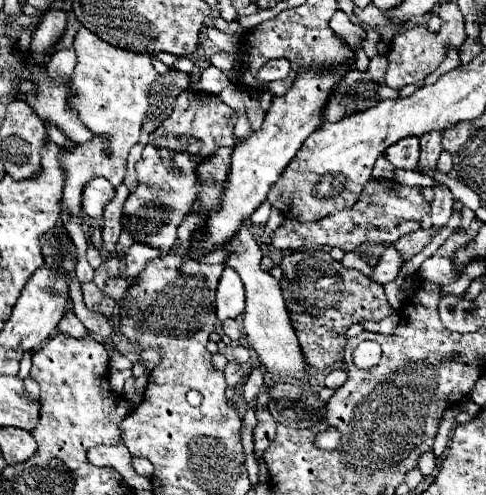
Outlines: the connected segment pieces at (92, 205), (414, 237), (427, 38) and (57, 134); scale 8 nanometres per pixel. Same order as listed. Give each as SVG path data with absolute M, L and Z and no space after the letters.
M91 179L87 191L83 191L83 211L87 211L89 217L101 217L113 197L115 187L107 179Z
M429 227L429 229L417 229L413 233L407 233L403 235L401 239L397 239L395 243L395 249L397 251L403 251L403 255L407 255L405 261L409 261L413 255L417 255L425 245L431 243L431 239L439 233L439 229L435 227Z
M443 1L441 7L439 7L439 15L443 19L443 25L437 33L429 31L427 25L413 25L391 41L391 47L385 55L389 59L389 69L387 69L387 75L385 75L385 83L391 89L401 89L407 83L419 83L423 77L427 77L429 73L433 73L439 67L439 63L447 57L449 49L459 51L459 47L465 43L465 39L467 39L465 21L463 21L463 13L457 7L457 3Z
M46 123L47 136L50 140L55 142L57 145L67 147L68 149L73 148L73 143L67 139L65 135L53 124Z

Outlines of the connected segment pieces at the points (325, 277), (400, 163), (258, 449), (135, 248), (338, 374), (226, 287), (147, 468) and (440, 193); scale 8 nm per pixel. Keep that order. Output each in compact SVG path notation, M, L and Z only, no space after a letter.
M315 249L315 251L293 251L283 257L283 279L279 281L285 305L293 323L293 329L299 337L303 355L307 357L307 363L315 369L325 369L339 361L339 353L345 347L345 331L357 323L357 321L381 321L387 315L391 315L391 305L383 293L383 285L371 281L369 277L361 275L355 269L345 269L341 261L331 259L327 251Z
M417 137L401 139L395 145L391 145L385 151L385 155L399 169L415 169L419 161L419 139Z
M257 409L257 427L255 427L255 457L259 459L263 451L269 447L269 443L275 439L275 421L269 411Z
M133 243L129 247L129 251L125 253L125 279L129 277L137 277L139 271L143 271L145 263L159 257L159 249L143 245L143 243Z
M333 369L333 371L325 377L325 387L337 389L337 387L341 387L345 381L347 381L347 373L345 373L345 371L335 371L335 369Z
M225 265L225 271L223 271L221 279L219 279L215 305L217 305L217 317L221 321L237 319L243 313L243 307L245 307L243 281L237 275L237 271L231 269L229 265Z
M135 457L133 459L133 469L139 473L139 475L143 475L143 477L153 477L153 471L155 471L155 467L153 467L153 463L149 461L149 459L143 459L143 457Z
M439 181L433 185L433 193L435 193L435 199L431 203L431 219L433 219L431 223L435 227L445 227L449 217L453 215L453 203L455 203L453 193L447 185Z

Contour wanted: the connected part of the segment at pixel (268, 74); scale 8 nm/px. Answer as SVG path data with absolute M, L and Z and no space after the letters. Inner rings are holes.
M273 59L273 61L267 61L261 69L259 69L259 79L261 81L275 81L275 79L285 79L287 73L289 73L289 61L287 59Z

